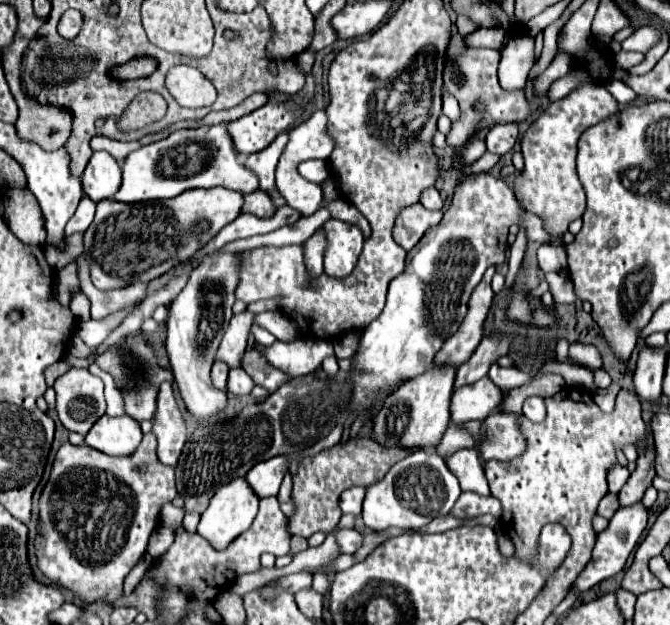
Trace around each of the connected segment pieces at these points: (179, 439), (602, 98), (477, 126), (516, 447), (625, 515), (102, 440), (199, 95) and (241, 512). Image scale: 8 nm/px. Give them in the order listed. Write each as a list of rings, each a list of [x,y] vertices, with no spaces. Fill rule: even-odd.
[[[163,381],[159,385],[157,393],[157,417],[153,421],[153,433],[157,435],[159,447],[157,455],[161,463],[167,463],[171,467],[177,465],[181,449],[187,439],[187,425],[185,417],[175,401],[173,385],[169,381]]]
[[[593,43],[591,49],[581,55],[581,67],[593,77],[597,85],[583,85],[571,91],[561,101],[553,101],[549,109],[527,129],[521,141],[525,169],[515,179],[515,197],[521,199],[525,211],[541,215],[547,221],[547,229],[555,235],[565,233],[567,225],[573,219],[581,217],[585,211],[585,191],[583,185],[579,183],[577,169],[575,169],[577,141],[581,133],[587,127],[619,111],[617,101],[603,85],[611,79],[611,71],[613,71],[611,49]]]
[[[453,25],[451,41],[445,55],[445,69],[443,69],[443,91],[455,95],[461,107],[461,119],[453,125],[451,133],[447,135],[447,143],[453,147],[463,147],[473,135],[487,131],[499,123],[521,123],[531,117],[531,107],[525,97],[525,89],[505,91],[497,79],[497,65],[501,61],[499,49],[483,49],[483,47],[469,47],[465,37]],[[483,103],[483,109],[477,111],[473,105]]]
[[[501,409],[483,421],[483,429],[489,435],[489,441],[479,445],[483,461],[489,461],[489,459],[509,461],[519,453],[525,453],[521,417],[523,413],[507,413],[505,409]]]
[[[637,503],[637,505],[631,505],[631,507],[623,507],[619,509],[613,519],[609,521],[609,527],[597,535],[597,543],[595,543],[595,549],[593,549],[593,557],[589,561],[589,565],[579,573],[579,577],[573,581],[573,585],[567,589],[567,593],[575,593],[575,595],[581,595],[583,591],[591,589],[593,585],[601,583],[603,579],[609,579],[613,575],[617,575],[625,563],[627,563],[627,557],[631,555],[631,551],[635,549],[643,529],[647,527],[647,509],[643,507],[643,503]]]
[[[103,415],[85,435],[85,443],[107,455],[129,455],[141,443],[141,427],[129,415]]]
[[[191,65],[173,67],[173,71],[167,75],[167,87],[171,89],[171,95],[177,97],[177,103],[183,107],[211,105],[217,97],[213,83],[207,81],[203,73],[199,73]]]
[[[237,477],[229,481],[229,485],[221,485],[217,493],[211,497],[209,507],[203,511],[197,533],[203,535],[215,549],[225,549],[235,537],[239,537],[243,531],[247,531],[257,515],[259,509],[259,497],[249,489],[249,483],[243,477]]]

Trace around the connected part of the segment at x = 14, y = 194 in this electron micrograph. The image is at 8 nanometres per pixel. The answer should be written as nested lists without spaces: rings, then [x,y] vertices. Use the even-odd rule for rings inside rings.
[[[9,189],[2,201],[5,221],[13,235],[29,245],[45,245],[45,221],[33,193]]]

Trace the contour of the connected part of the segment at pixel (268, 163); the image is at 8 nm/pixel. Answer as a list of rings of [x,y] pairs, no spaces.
[[[281,133],[275,137],[275,141],[269,147],[265,147],[263,151],[251,153],[245,159],[245,167],[253,169],[257,173],[261,189],[271,195],[271,199],[277,207],[285,205],[285,199],[279,195],[279,191],[275,187],[275,167],[277,167],[277,161],[279,161],[285,145],[287,145],[287,133]]]

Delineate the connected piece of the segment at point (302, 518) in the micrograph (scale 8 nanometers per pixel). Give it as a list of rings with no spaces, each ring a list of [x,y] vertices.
[[[369,438],[349,440],[345,445],[335,445],[311,459],[305,459],[299,467],[299,473],[293,477],[293,501],[297,511],[289,517],[291,535],[299,535],[309,539],[317,531],[333,531],[339,523],[339,495],[353,485],[373,485],[383,479],[383,475],[401,459],[411,455],[417,449],[399,449],[399,447],[383,447]]]

